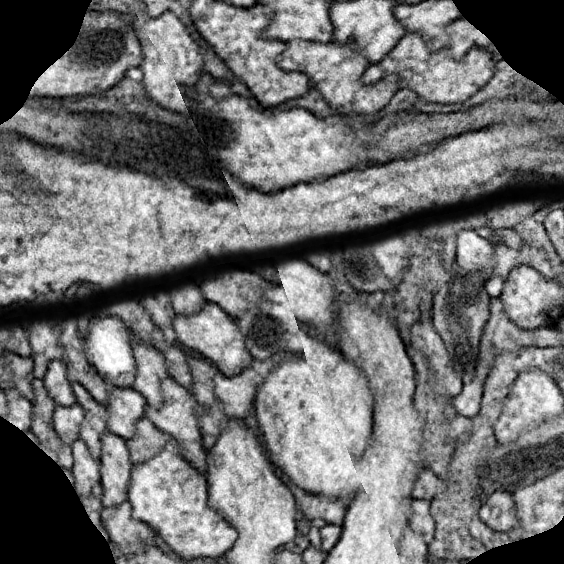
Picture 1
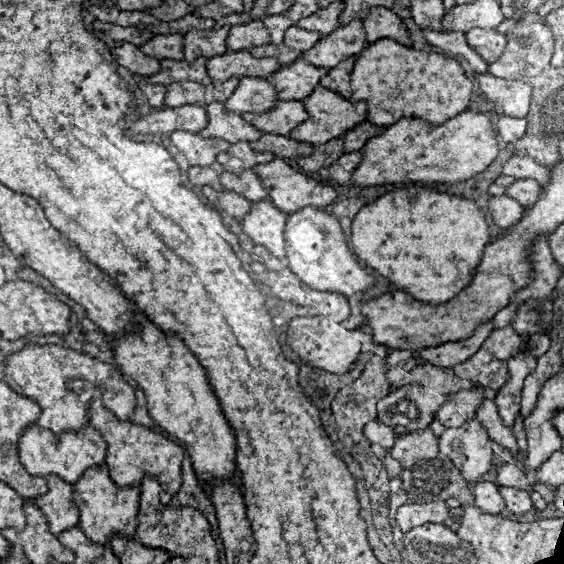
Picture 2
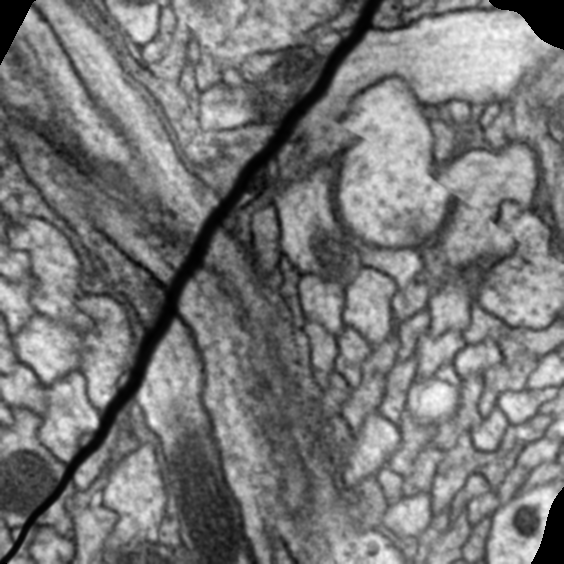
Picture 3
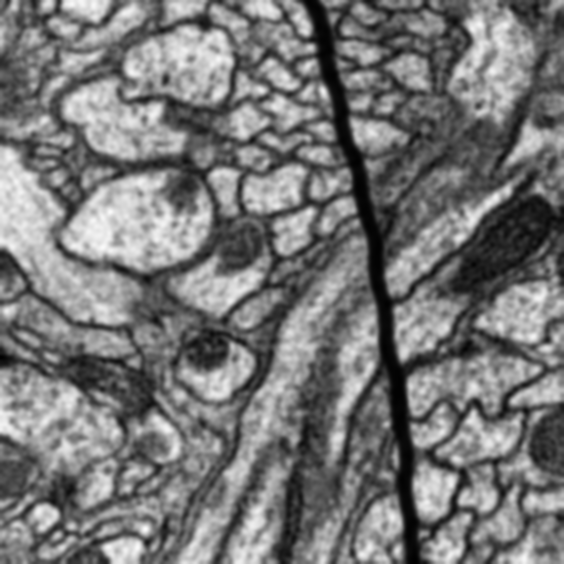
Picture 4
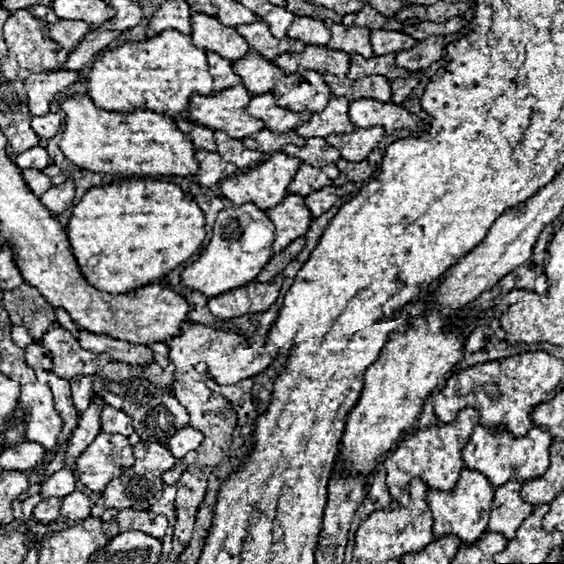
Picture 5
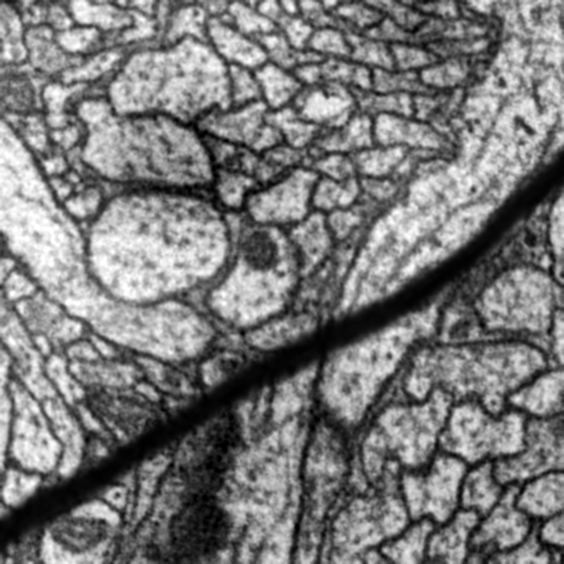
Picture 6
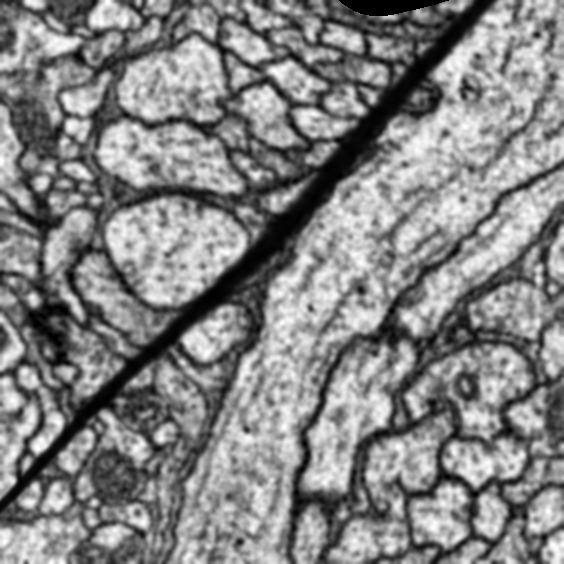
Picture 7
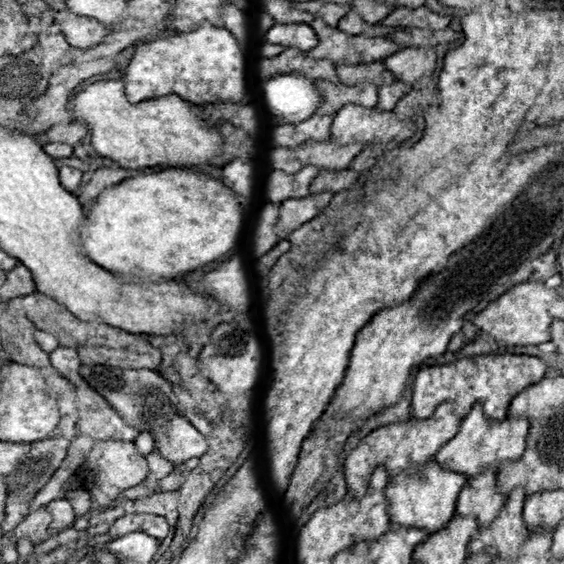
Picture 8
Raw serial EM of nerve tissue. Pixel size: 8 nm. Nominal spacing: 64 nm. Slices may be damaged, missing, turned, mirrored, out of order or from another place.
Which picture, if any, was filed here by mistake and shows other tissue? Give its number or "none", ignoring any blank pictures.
none

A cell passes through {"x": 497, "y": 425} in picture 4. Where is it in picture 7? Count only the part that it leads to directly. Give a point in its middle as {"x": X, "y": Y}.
{"x": 471, "y": 461}

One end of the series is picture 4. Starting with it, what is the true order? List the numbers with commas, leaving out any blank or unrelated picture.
4, 3, 8, 1, 6, 5, 2, 7

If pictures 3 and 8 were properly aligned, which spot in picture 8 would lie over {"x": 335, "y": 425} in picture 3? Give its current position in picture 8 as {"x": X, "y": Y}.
{"x": 359, "y": 170}

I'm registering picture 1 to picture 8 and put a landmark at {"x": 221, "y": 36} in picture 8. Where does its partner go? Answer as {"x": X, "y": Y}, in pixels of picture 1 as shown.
{"x": 136, "y": 498}

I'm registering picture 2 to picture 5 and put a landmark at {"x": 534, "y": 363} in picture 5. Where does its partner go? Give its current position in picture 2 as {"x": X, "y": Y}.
{"x": 33, "y": 356}

